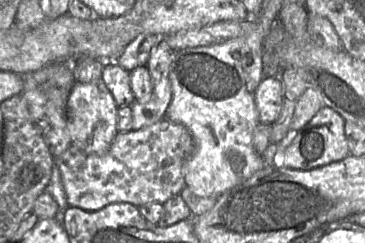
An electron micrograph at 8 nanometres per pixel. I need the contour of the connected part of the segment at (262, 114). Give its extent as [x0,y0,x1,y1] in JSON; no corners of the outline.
[255,77,283,124]

